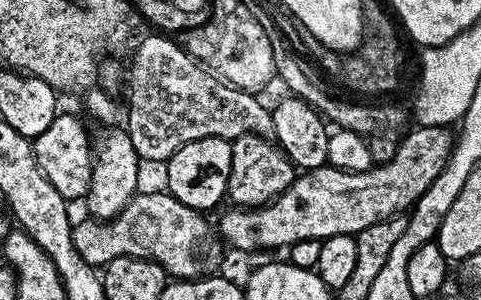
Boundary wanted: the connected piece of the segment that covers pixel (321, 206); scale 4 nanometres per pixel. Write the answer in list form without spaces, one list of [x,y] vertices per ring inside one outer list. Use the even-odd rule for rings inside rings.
[[[448,127],[414,129],[400,137],[395,156],[386,164],[374,164],[362,172],[328,166],[310,168],[302,171],[293,185],[269,204],[260,208],[230,207],[230,212],[221,216],[221,228],[219,224],[222,241],[241,252],[253,252],[256,248],[284,249],[304,240],[356,236],[380,220],[408,213],[427,186],[439,178],[439,170],[449,161],[455,145],[454,133]]]

